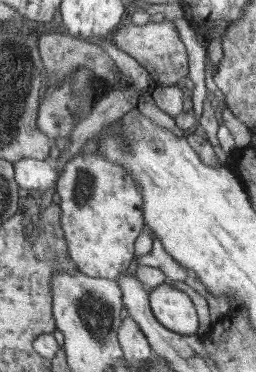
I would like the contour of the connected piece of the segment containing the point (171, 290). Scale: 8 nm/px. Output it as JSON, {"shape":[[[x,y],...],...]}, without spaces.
{"shape":[[[163,282],[150,293],[155,317],[166,328],[183,335],[196,335],[200,320],[192,302],[192,296],[176,283]]]}

